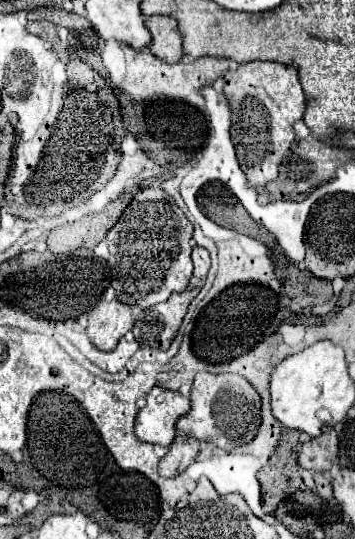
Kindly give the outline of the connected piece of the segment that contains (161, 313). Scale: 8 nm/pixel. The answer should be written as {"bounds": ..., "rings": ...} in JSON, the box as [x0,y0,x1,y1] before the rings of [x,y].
{"bounds":[133,247,209,351],"rings":[[[195,247],[193,249],[193,265],[195,265],[195,269],[193,269],[193,277],[191,277],[191,281],[189,281],[189,285],[187,285],[187,289],[183,291],[183,293],[173,293],[167,301],[163,301],[163,303],[157,303],[157,305],[153,305],[153,307],[149,307],[149,309],[143,309],[137,317],[135,317],[135,325],[133,325],[133,335],[135,335],[135,339],[139,339],[139,343],[149,343],[151,347],[157,347],[157,349],[161,349],[161,351],[165,351],[165,349],[169,349],[169,345],[171,345],[171,341],[173,341],[173,337],[175,337],[175,333],[177,333],[177,329],[179,329],[179,325],[181,325],[181,321],[183,321],[183,317],[185,317],[185,313],[187,313],[187,307],[189,307],[189,303],[197,297],[197,293],[201,291],[201,287],[203,287],[203,283],[205,283],[205,279],[207,279],[207,271],[209,271],[209,253],[207,253],[207,249],[203,249],[203,247]]]}

